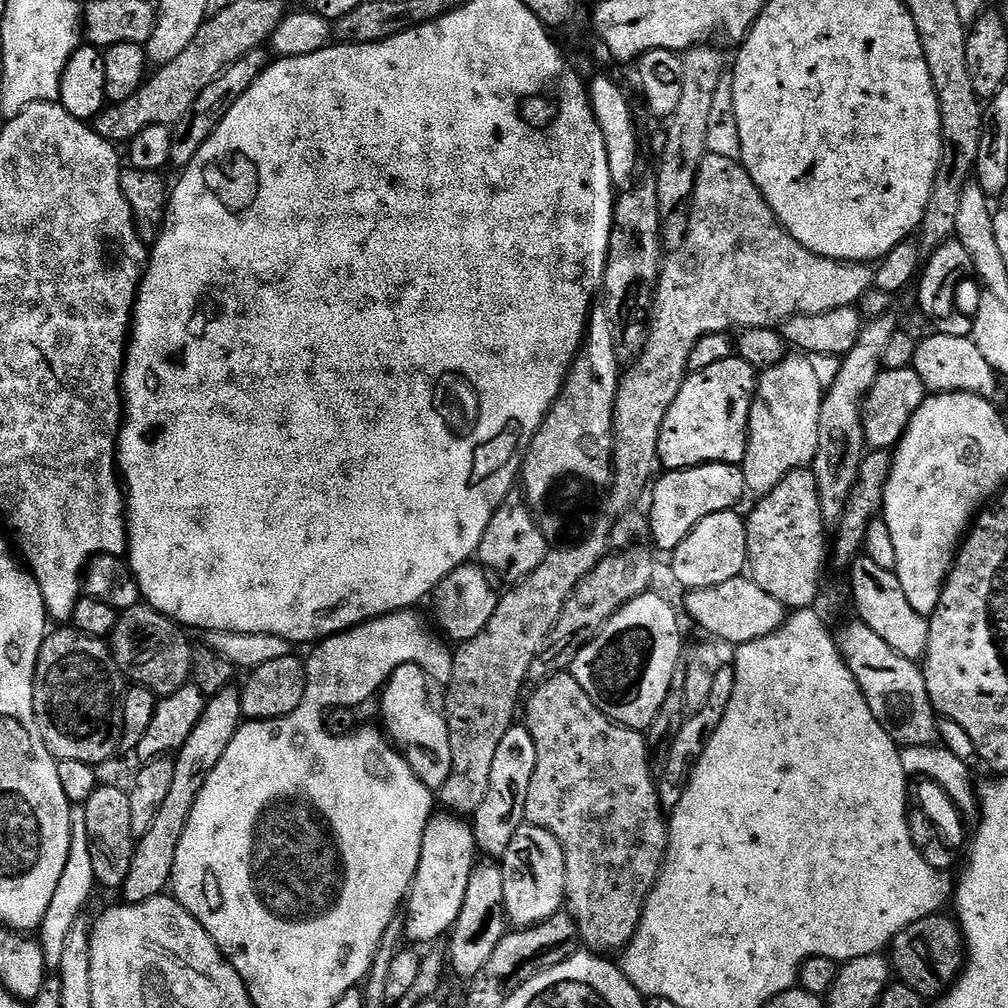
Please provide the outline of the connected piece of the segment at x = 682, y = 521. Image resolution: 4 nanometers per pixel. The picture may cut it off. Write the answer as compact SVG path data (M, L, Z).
M700 464L697 468L668 470L663 474L664 477L661 475L651 485L652 509L647 509L646 515L651 543L656 543L664 554L672 553L682 542L682 538L686 538L686 534L690 534L690 530L694 530L698 522L702 522L702 518L710 518L710 514L733 511L737 507L736 503L746 496L744 469L735 464Z

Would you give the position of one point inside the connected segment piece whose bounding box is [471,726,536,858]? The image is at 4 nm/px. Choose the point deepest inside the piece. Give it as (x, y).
(501, 813)

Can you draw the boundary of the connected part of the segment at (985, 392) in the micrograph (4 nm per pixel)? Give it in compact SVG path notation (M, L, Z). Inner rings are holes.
M935 334L921 339L916 345L916 353L910 367L917 372L927 391L937 392L973 392L979 396L995 397L999 390L998 373L990 363L982 358L981 351L973 339L968 336L945 336Z

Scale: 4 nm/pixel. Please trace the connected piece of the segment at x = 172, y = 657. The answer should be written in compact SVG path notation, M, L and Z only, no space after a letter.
M141 602L119 613L110 637L112 659L117 669L132 679L133 685L150 688L157 697L163 698L191 681L194 644L188 641L187 635L176 621Z

